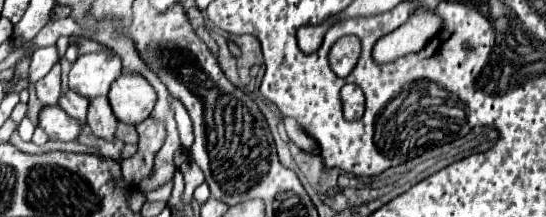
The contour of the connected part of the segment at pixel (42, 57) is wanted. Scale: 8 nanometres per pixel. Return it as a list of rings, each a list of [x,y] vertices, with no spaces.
[[[47,46],[47,48],[39,48],[33,56],[31,56],[31,70],[29,70],[29,80],[37,82],[41,80],[59,60],[57,54],[57,46]]]

